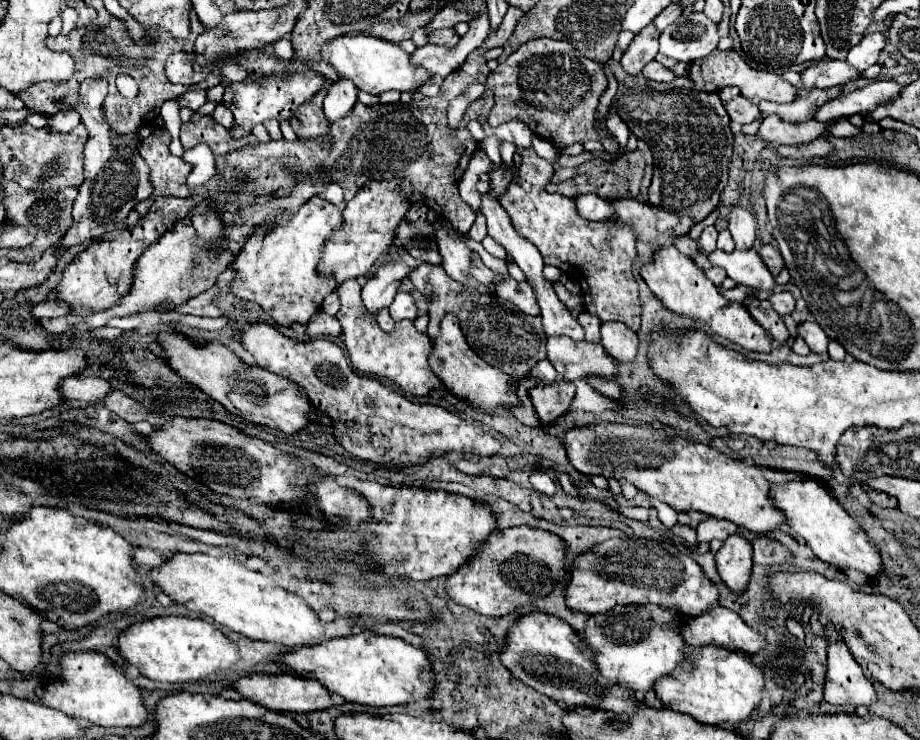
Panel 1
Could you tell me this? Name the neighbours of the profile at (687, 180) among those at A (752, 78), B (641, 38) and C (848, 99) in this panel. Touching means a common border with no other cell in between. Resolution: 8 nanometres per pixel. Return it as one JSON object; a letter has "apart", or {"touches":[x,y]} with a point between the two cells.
{"A":{"touches":[702,92]},"B":{"touches":[626,71]},"C":"apart"}

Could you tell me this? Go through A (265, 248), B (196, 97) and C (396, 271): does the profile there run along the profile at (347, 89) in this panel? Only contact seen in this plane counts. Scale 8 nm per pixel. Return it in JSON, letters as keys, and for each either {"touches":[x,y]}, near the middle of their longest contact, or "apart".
{"A":"apart","B":"apart","C":"apart"}

